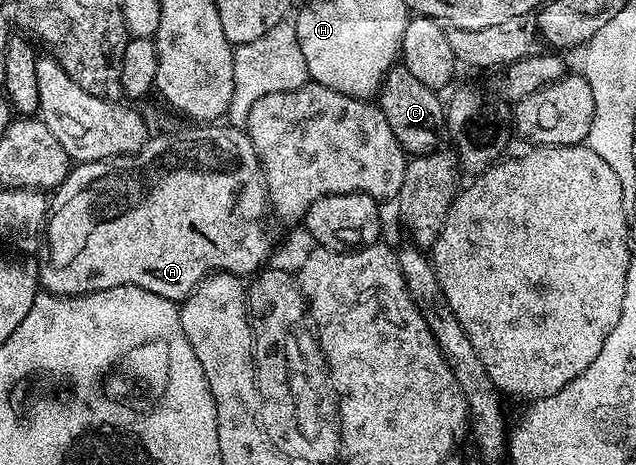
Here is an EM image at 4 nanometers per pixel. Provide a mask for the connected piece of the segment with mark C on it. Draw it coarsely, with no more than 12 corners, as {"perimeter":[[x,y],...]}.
{"perimeter":[[411,69],[385,75],[379,106],[410,156],[442,146],[446,104]]}

